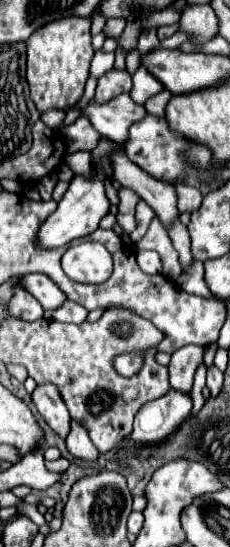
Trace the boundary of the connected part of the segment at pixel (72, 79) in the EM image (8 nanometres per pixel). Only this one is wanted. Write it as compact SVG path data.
M67 16L65 20L53 20L45 26L41 26L33 36L29 36L27 44L27 82L31 90L31 98L39 112L51 110L51 108L71 108L75 102L81 100L85 82L89 78L89 64L95 54L91 46L91 20L81 16Z

